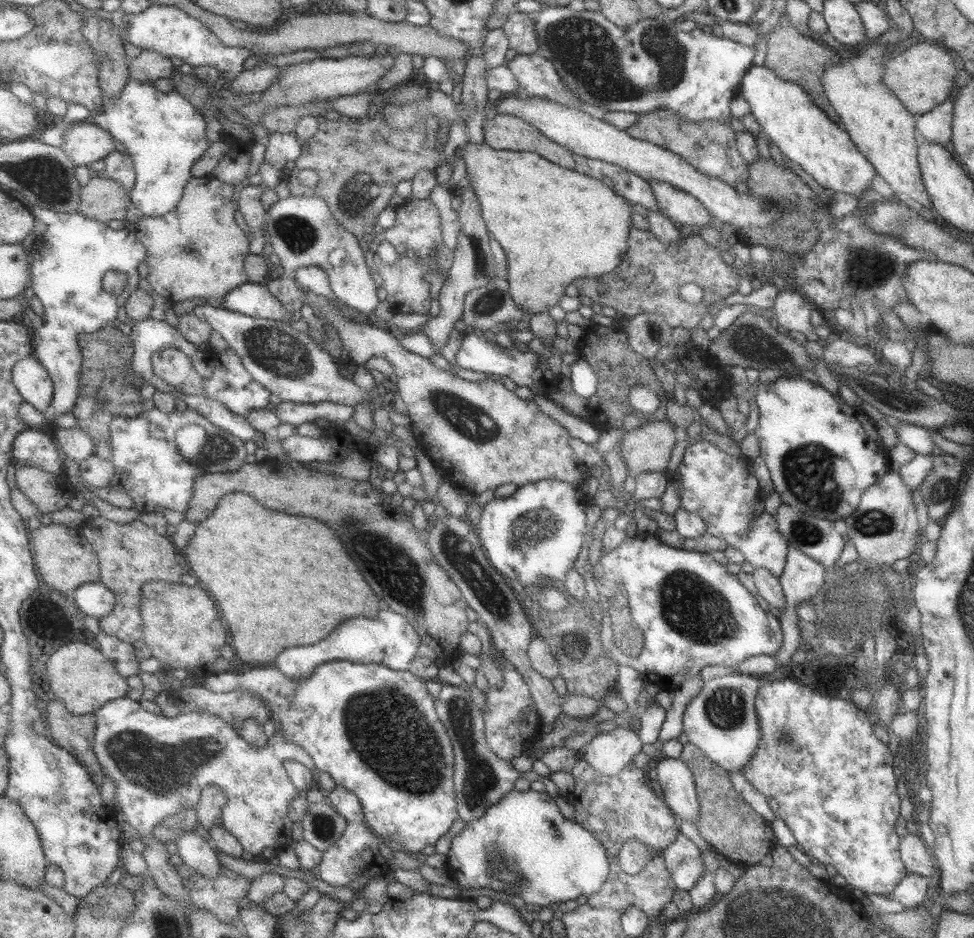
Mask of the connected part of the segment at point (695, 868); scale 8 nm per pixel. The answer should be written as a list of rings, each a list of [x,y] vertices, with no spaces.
[[[678,831],[675,840],[659,852],[664,859],[665,869],[669,872],[674,886],[687,892],[704,872],[701,850]]]

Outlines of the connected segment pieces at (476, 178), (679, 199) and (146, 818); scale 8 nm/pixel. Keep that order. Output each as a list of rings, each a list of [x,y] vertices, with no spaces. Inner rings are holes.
[[[469,141],[464,146],[461,154],[463,154],[466,166],[466,178],[463,183],[468,183],[475,189],[481,202],[481,215],[483,215],[485,223],[487,223],[487,228],[504,249],[507,256],[507,270],[509,272],[507,279],[510,282],[511,295],[513,295],[515,302],[525,309],[526,314],[551,310],[551,306],[561,304],[561,299],[565,298],[569,284],[574,284],[577,279],[601,277],[607,272],[611,272],[621,262],[623,255],[628,250],[628,236],[632,228],[631,211],[633,208],[627,204],[626,200],[615,189],[609,188],[604,182],[593,177],[570,168],[563,168],[561,165],[555,164],[552,160],[547,160],[547,158],[536,152],[497,150],[496,148],[491,148],[486,142],[475,144],[475,142]]]
[[[651,180],[648,183],[661,214],[682,230],[696,230],[710,224],[710,213],[693,196],[661,180]]]
[[[126,696],[123,698],[118,698],[117,700],[111,700],[103,708],[99,708],[96,712],[97,715],[97,728],[94,738],[95,753],[105,769],[106,777],[113,779],[117,783],[117,800],[118,800],[118,809],[122,810],[125,814],[125,820],[129,823],[129,826],[135,828],[140,834],[143,835],[153,835],[155,832],[155,827],[163,820],[175,816],[175,814],[183,811],[185,807],[198,807],[199,802],[201,802],[201,795],[203,790],[209,785],[219,785],[227,794],[227,806],[223,808],[223,828],[229,830],[235,838],[238,838],[243,844],[244,848],[247,850],[248,856],[261,855],[261,852],[265,848],[272,847],[273,849],[279,849],[280,847],[286,848],[290,846],[291,842],[294,840],[293,828],[295,822],[292,820],[292,817],[289,816],[289,809],[293,804],[293,799],[297,799],[302,790],[297,788],[291,777],[288,775],[288,770],[285,766],[286,760],[297,760],[305,766],[309,767],[311,771],[319,774],[315,761],[309,752],[305,751],[305,748],[293,741],[285,739],[284,731],[276,731],[273,736],[269,739],[269,744],[265,748],[256,747],[252,744],[249,744],[248,740],[245,740],[245,737],[241,736],[239,730],[233,727],[232,724],[223,720],[220,716],[211,714],[209,711],[197,711],[197,712],[181,712],[176,717],[167,717],[161,714],[153,714],[153,712],[148,712],[141,706],[139,701],[131,700]]]

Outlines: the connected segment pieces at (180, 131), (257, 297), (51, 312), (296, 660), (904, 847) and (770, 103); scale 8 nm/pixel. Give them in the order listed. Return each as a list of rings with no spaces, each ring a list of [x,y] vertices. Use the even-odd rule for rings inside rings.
[[[131,80],[125,86],[119,98],[103,96],[104,109],[93,113],[90,122],[100,125],[107,132],[111,132],[117,141],[121,142],[136,164],[136,187],[130,193],[134,206],[142,211],[145,216],[160,217],[173,212],[181,203],[185,195],[185,189],[193,178],[193,166],[203,158],[203,154],[211,148],[211,140],[207,138],[207,120],[199,109],[183,98],[176,91],[163,92],[154,86],[151,80]]]
[[[247,282],[229,292],[222,301],[223,306],[232,311],[249,316],[269,318],[293,323],[296,312],[287,312],[277,297],[269,292],[264,282]]]
[[[33,207],[34,215],[45,224],[48,229],[39,237],[37,250],[39,256],[35,256],[32,263],[32,281],[30,282],[36,296],[41,300],[45,308],[45,322],[34,334],[34,354],[43,366],[49,371],[54,383],[54,398],[52,407],[55,410],[55,418],[72,412],[77,405],[80,396],[81,371],[83,370],[83,354],[79,346],[79,334],[100,331],[105,325],[116,322],[119,316],[119,308],[126,306],[129,297],[139,289],[139,264],[148,262],[149,248],[143,244],[135,234],[133,227],[125,225],[121,230],[109,228],[107,223],[101,220],[93,220],[92,217],[79,214],[79,212],[55,212],[50,208]],[[109,271],[119,271],[129,276],[127,287],[119,295],[107,292],[104,287],[105,274]]]
[[[390,608],[381,610],[381,616],[375,620],[355,618],[345,622],[333,636],[321,640],[321,644],[313,646],[297,646],[285,650],[273,663],[281,673],[284,673],[292,683],[307,681],[317,671],[321,664],[336,660],[348,660],[354,663],[377,663],[389,666],[395,671],[408,671],[411,660],[415,660],[421,648],[421,634],[407,616]]]
[[[905,833],[899,839],[898,851],[901,863],[908,873],[930,878],[933,875],[933,862],[927,847],[917,834]]]
[[[752,65],[745,71],[737,95],[742,96],[747,101],[750,108],[748,117],[752,118],[757,127],[765,132],[767,138],[779,148],[784,158],[799,164],[803,171],[812,176],[819,186],[830,188],[834,192],[853,195],[858,200],[860,199],[861,192],[871,184],[876,170],[857,150],[857,147],[841,125],[833,122],[825,112],[813,103],[811,97],[807,95],[807,91],[795,83],[781,80],[781,78],[773,74],[773,71],[763,65]]]

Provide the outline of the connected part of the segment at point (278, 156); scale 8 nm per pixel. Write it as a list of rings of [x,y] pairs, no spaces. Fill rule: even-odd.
[[[273,132],[269,136],[269,144],[266,146],[262,160],[285,171],[286,162],[289,160],[296,162],[302,152],[303,143],[299,142],[295,133]]]

